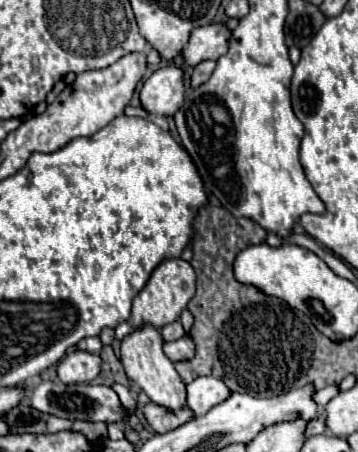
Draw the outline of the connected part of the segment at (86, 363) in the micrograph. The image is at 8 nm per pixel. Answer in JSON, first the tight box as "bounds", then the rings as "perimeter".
{"bounds":[58,350,100,384],"perimeter":[[[76,350],[58,362],[58,378],[64,384],[90,382],[100,372],[100,356]]]}

